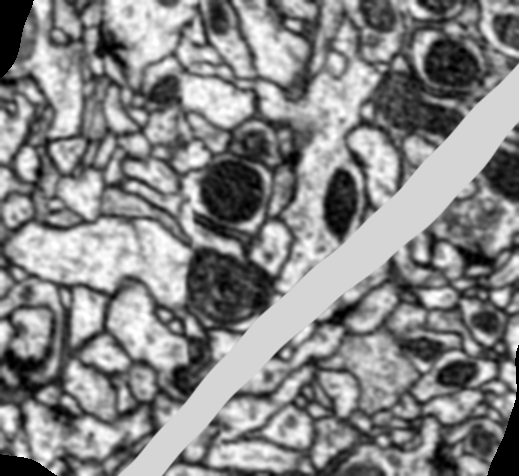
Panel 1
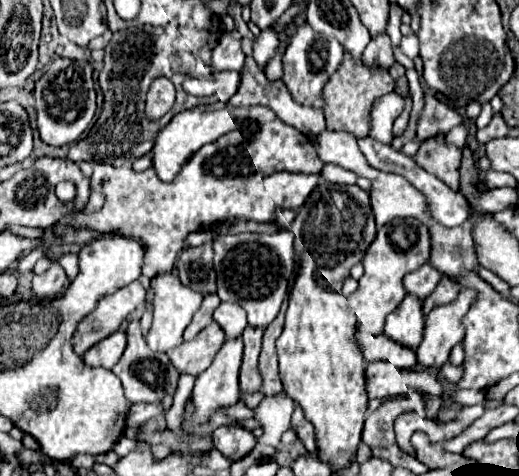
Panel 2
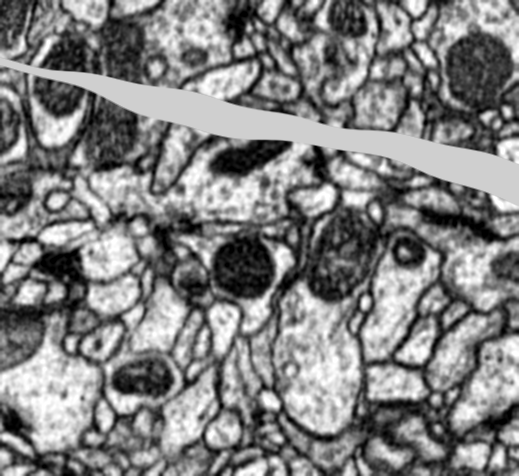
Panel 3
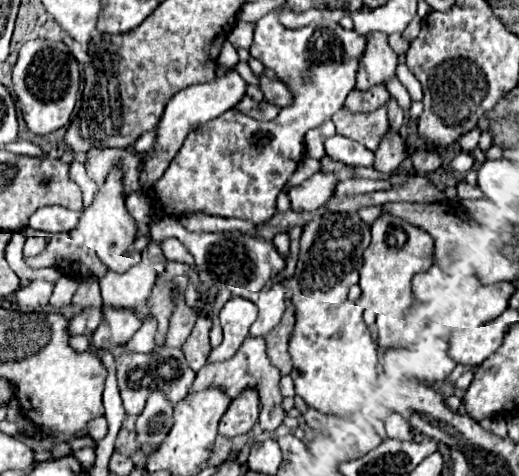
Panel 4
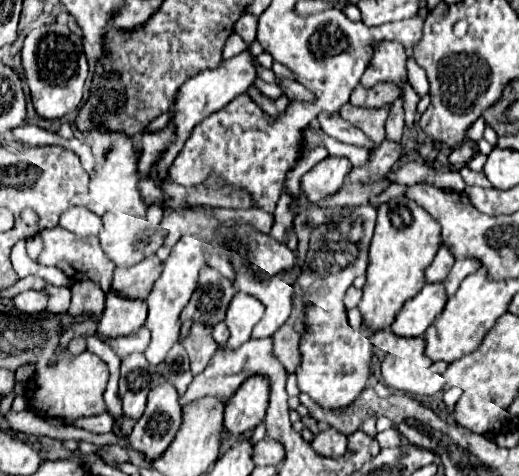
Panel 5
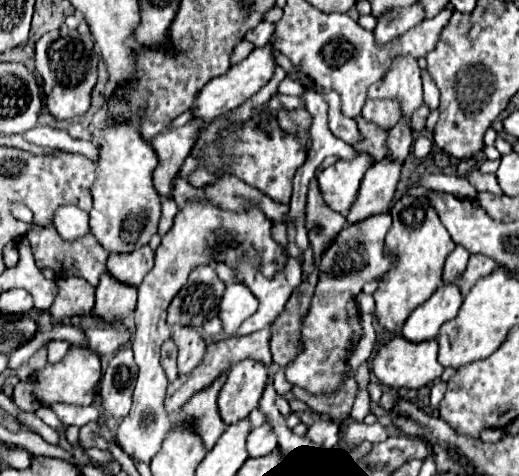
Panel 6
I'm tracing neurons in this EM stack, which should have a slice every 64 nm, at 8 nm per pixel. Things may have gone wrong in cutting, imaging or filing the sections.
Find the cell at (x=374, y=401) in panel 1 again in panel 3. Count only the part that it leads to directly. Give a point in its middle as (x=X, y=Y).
(x=378, y=105)

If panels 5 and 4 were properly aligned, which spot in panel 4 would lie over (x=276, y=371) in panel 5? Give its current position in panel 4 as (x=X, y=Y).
(x=273, y=372)

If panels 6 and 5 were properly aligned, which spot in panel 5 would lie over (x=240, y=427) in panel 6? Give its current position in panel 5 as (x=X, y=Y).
(x=251, y=433)

